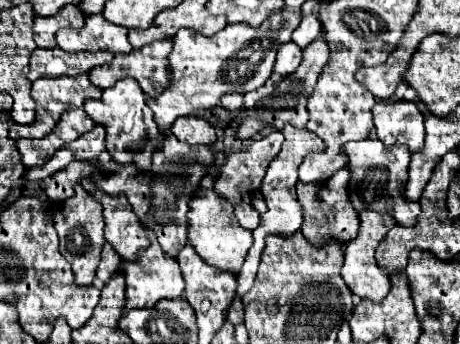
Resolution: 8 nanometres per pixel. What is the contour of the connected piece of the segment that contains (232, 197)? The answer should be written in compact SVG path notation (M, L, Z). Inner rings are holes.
M280 131L256 139L248 149L228 155L220 177L214 181L214 191L226 197L232 205L242 201L242 195L260 191L268 163L276 157L284 141Z

